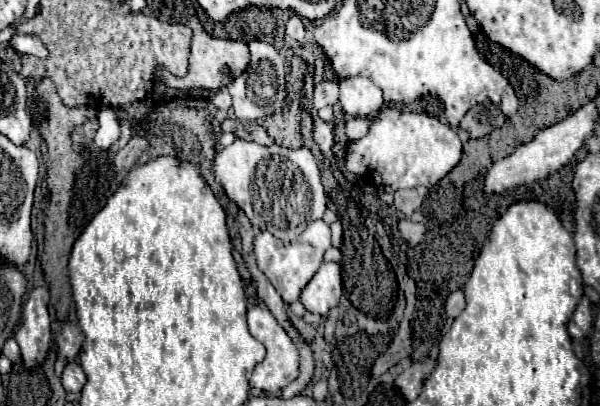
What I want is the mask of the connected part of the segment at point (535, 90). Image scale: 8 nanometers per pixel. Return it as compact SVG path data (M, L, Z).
M485 40L483 46L481 46L485 56L487 56L487 44L489 44L489 52L491 52L489 62L495 68L499 68L501 74L505 74L507 70L519 70L519 72L507 72L509 82L511 82L511 86L515 88L515 92L519 96L519 110L515 116L507 118L507 120L510 119L509 124L505 128L501 128L499 136L495 134L493 140L491 140L491 156L493 156L493 160L499 160L503 156L509 156L511 150L517 148L521 142L531 140L539 130L543 130L543 128L547 128L551 124L557 124L559 120L567 118L569 112L575 112L579 108L579 104L581 104L581 94L579 94L575 78L571 77L565 82L557 82L557 80L545 76L543 72L539 72L537 68L533 68L521 56L509 52L507 48L501 48L499 44L493 44L493 42Z

